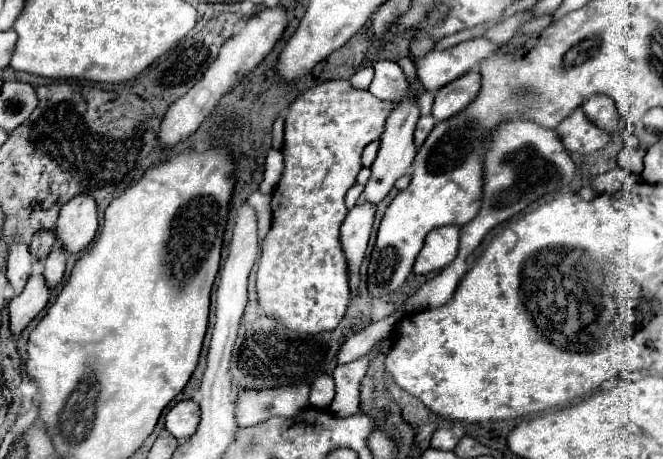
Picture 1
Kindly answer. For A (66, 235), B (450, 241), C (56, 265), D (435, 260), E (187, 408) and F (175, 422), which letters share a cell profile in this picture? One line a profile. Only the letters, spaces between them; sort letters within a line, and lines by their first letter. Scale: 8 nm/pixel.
A
B D
C
E F

